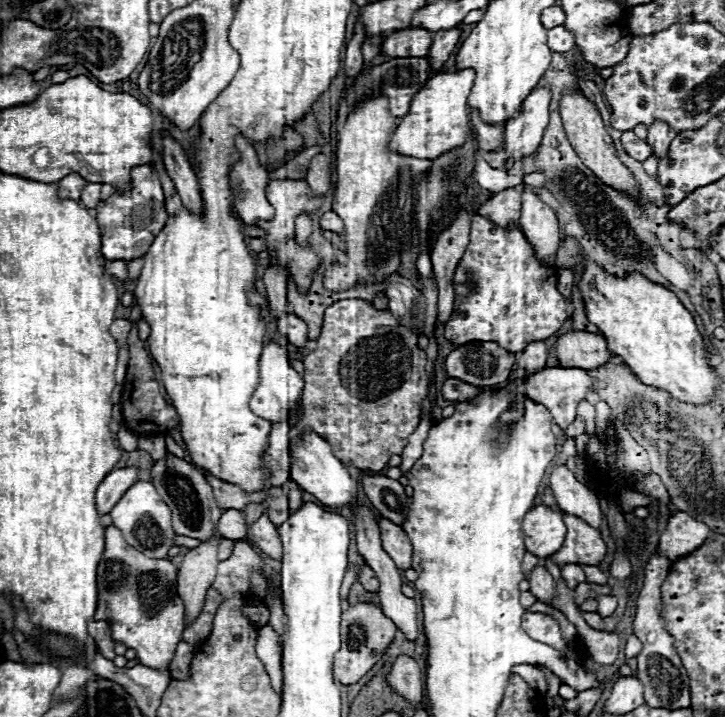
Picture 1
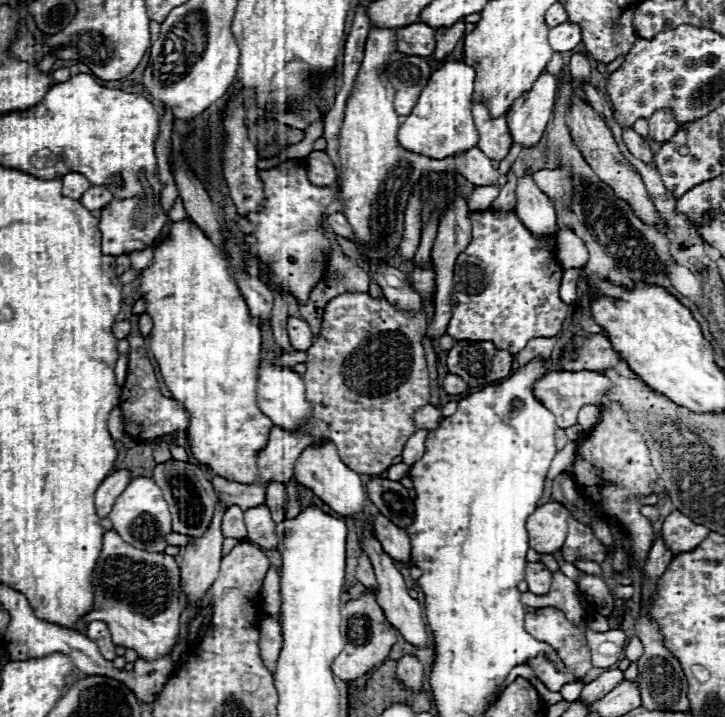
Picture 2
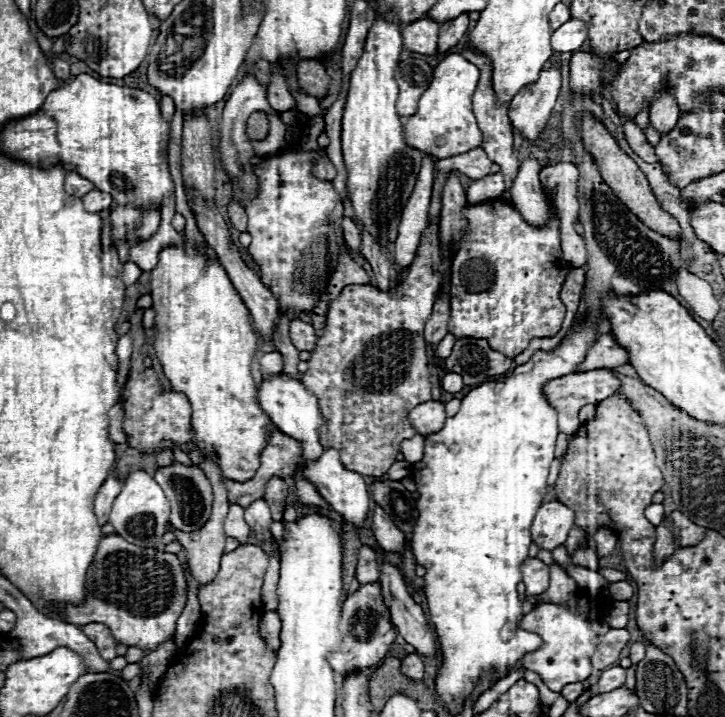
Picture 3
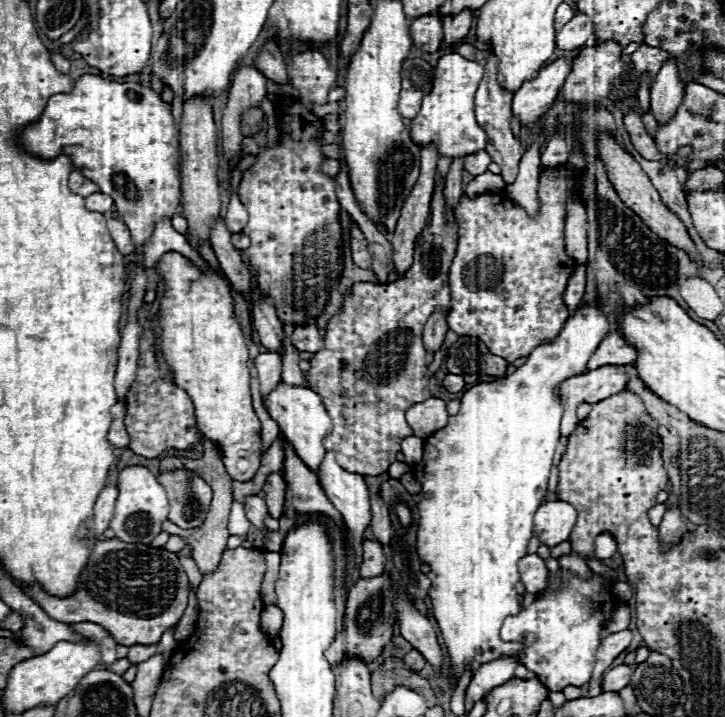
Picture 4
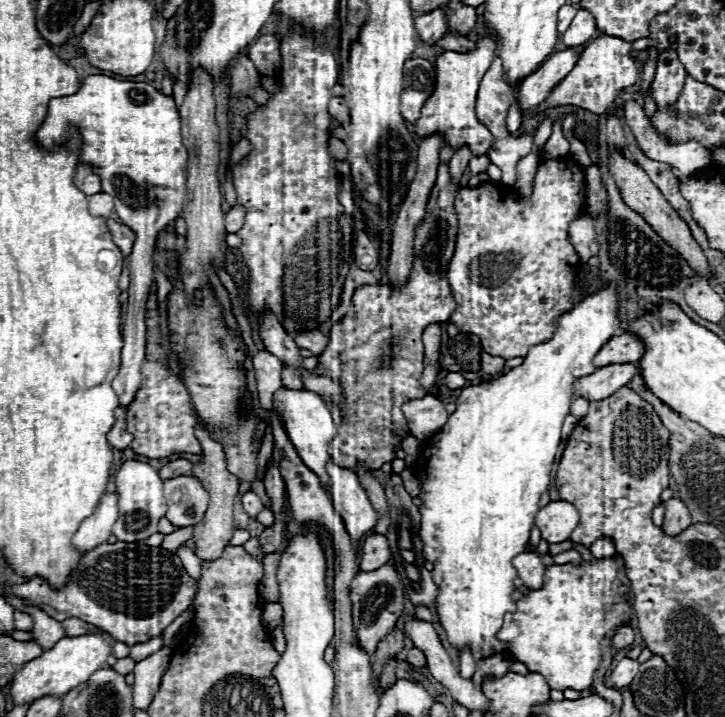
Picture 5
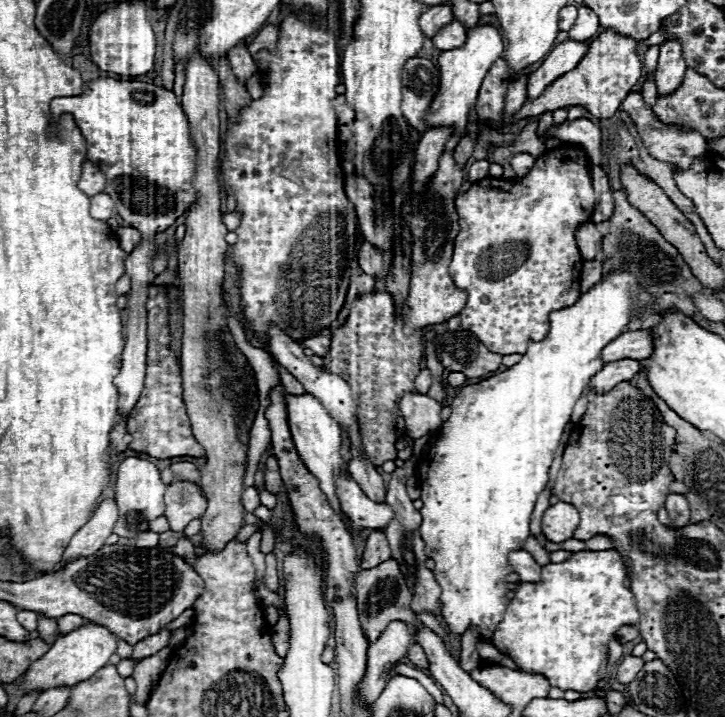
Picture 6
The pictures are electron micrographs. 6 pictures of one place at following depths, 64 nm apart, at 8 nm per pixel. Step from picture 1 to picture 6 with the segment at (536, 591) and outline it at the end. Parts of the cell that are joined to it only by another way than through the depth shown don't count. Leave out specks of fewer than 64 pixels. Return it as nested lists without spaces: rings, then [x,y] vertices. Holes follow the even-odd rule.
[[[524,550],[510,552],[508,562],[514,568],[514,572],[520,576],[522,582],[538,582],[538,570],[542,566],[536,564],[536,560],[528,552],[524,552]]]

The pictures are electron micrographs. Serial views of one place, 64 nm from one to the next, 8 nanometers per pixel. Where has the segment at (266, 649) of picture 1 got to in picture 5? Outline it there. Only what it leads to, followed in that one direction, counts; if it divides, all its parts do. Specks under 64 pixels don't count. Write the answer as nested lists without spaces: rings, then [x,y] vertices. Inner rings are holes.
[[[266,603],[263,606],[262,622],[271,632],[283,620],[283,609],[279,603]]]

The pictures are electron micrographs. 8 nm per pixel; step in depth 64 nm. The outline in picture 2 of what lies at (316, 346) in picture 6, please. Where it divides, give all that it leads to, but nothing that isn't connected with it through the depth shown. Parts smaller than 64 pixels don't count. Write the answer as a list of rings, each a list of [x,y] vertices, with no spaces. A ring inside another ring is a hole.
[[[288,318],[288,334],[290,334],[290,342],[296,350],[308,350],[312,346],[314,334],[310,330],[310,326],[300,320],[300,318]]]

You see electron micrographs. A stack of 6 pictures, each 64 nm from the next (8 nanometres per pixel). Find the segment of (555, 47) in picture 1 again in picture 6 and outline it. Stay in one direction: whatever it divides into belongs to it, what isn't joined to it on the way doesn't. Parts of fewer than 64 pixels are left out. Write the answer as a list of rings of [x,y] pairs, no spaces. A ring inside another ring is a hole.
[[[586,6],[578,8],[578,18],[576,18],[576,24],[568,30],[568,38],[574,38],[574,40],[590,40],[598,32],[600,32],[598,16],[590,8],[586,8]]]

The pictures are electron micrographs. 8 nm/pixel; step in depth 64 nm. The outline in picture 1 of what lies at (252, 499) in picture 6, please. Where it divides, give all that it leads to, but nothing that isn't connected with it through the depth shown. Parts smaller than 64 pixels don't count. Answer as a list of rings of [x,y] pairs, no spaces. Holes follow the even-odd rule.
[[[262,512],[258,520],[254,520],[248,528],[248,538],[256,542],[256,546],[270,558],[280,560],[282,558],[282,542],[276,532],[276,526],[270,522],[268,514]]]

